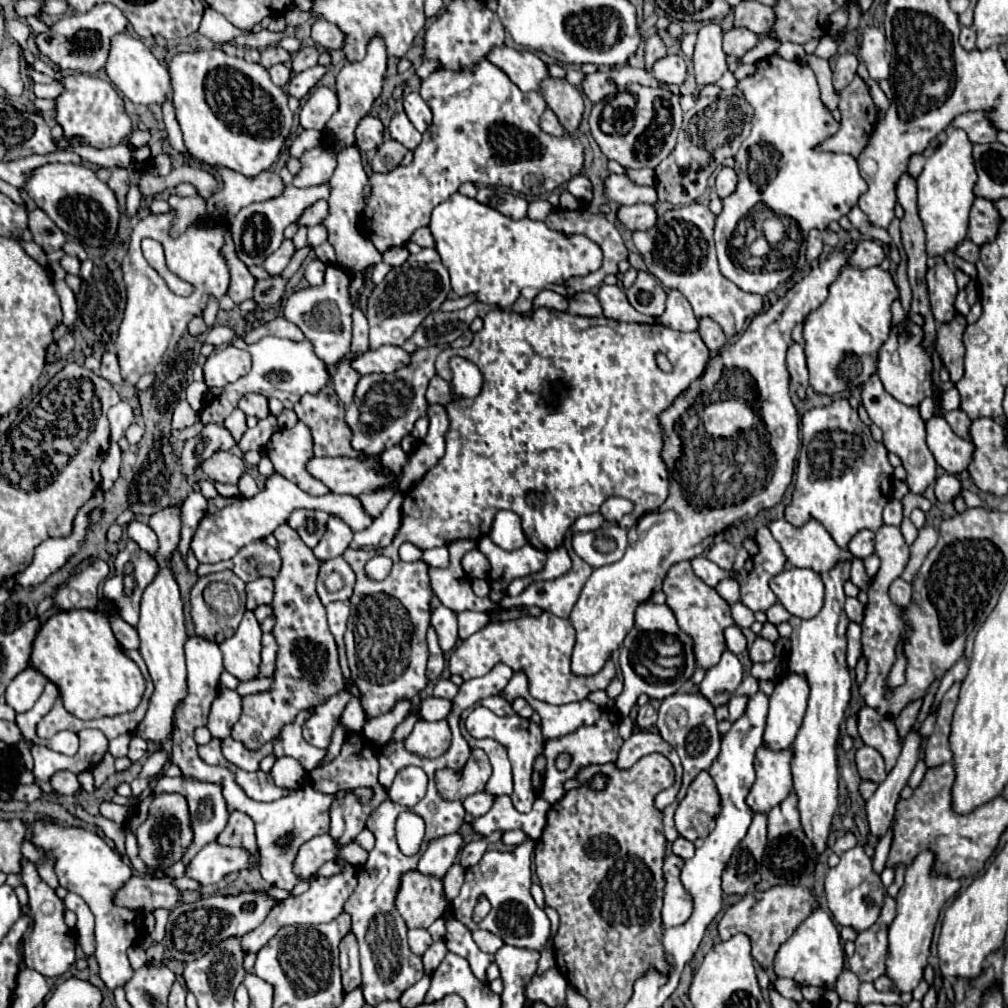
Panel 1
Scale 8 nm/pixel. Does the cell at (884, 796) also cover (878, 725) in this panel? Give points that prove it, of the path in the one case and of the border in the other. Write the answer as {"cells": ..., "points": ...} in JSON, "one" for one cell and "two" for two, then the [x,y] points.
{"cells":"two","points":[[888,772],[891,772],[893,770],[893,767],[897,765],[897,761],[902,751],[902,740]]}

